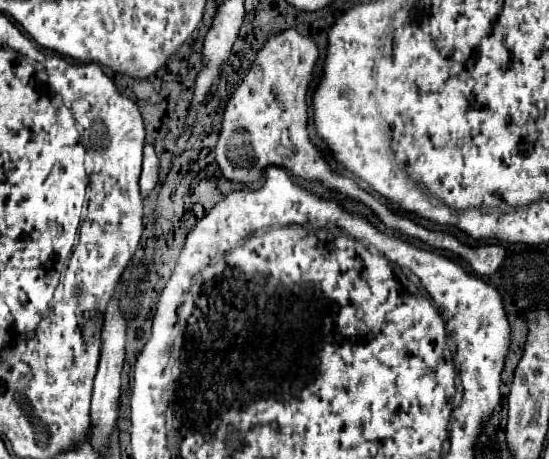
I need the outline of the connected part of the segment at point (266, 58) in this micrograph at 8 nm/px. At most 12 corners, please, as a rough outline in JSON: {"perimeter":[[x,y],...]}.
{"perimeter":[[268,37],[224,109],[214,159],[256,183],[278,165],[386,227],[494,275],[502,243],[428,231],[330,171],[308,139],[316,43]]}

